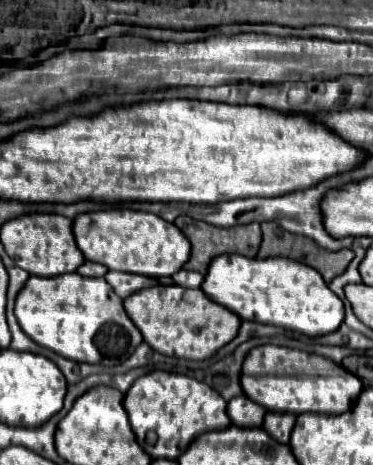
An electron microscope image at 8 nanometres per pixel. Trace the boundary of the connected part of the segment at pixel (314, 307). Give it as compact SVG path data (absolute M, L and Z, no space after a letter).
M223 254L221 258L213 258L201 290L243 320L283 326L307 336L323 336L343 324L343 302L329 290L321 274L303 262L283 256L259 260Z

